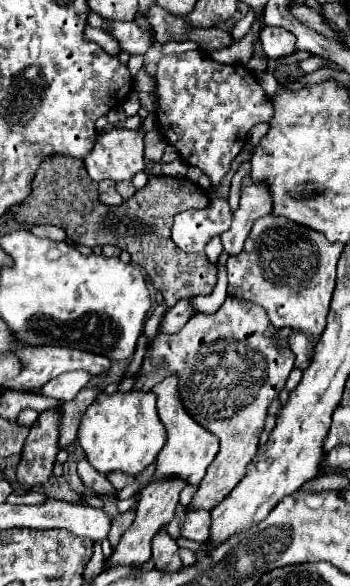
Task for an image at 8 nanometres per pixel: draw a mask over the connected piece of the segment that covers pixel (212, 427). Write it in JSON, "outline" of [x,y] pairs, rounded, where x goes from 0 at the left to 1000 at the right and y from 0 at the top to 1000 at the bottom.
{"outline":[[[649,507],[643,517],[614,534],[603,534],[603,538],[557,534],[511,568],[449,572],[414,602],[409,626],[397,633],[386,664],[426,667],[443,654],[466,650],[471,643],[483,643],[494,637],[511,640],[511,667],[517,667],[529,698],[546,705],[546,712],[569,725],[597,732],[631,753],[631,766],[626,766],[620,780],[609,783],[603,797],[591,800],[591,811],[580,814],[580,824],[569,828],[540,869],[603,872],[706,811],[706,794],[717,790],[717,783],[734,773],[734,756],[740,756],[740,742],[757,725],[763,695],[809,667],[814,650],[820,650],[820,643],[837,630],[837,616],[843,616],[843,606],[820,592],[820,582],[786,582],[780,568],[786,568],[786,558],[769,551],[751,524],[740,524],[729,517],[706,517],[700,510]]]}

